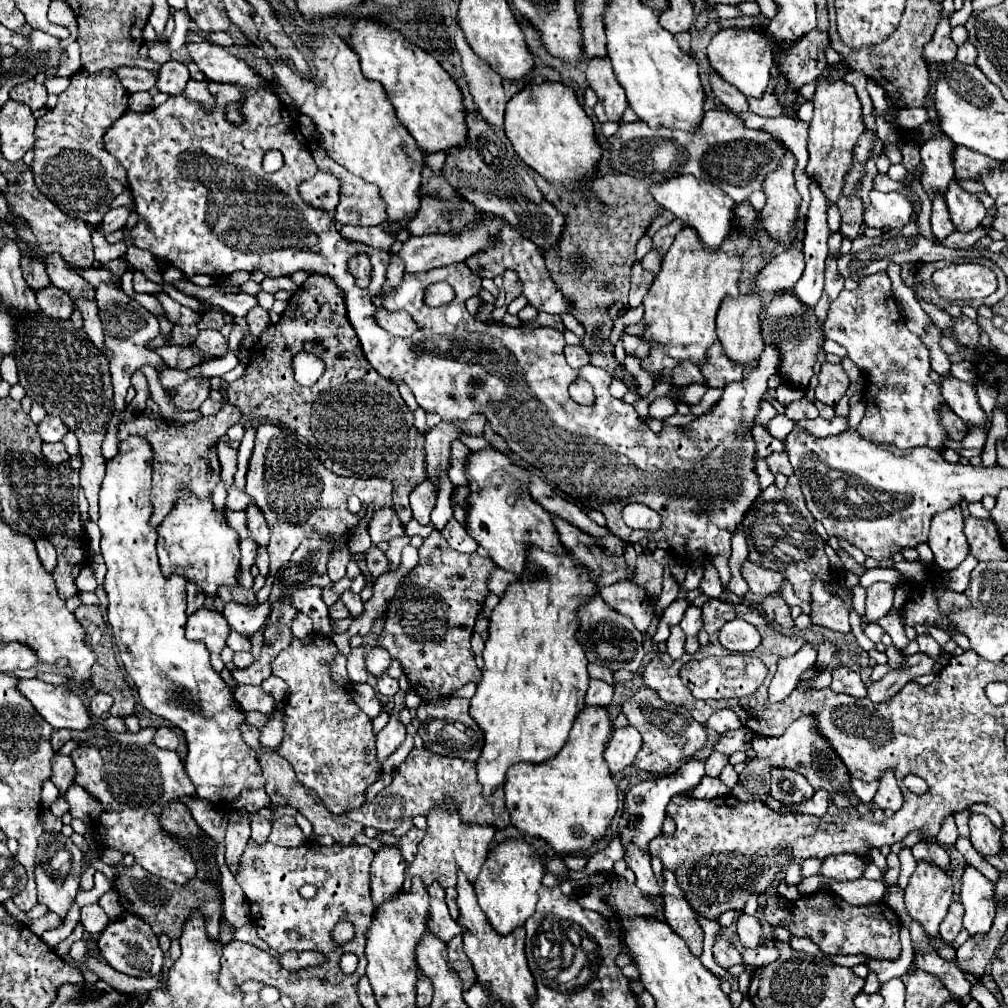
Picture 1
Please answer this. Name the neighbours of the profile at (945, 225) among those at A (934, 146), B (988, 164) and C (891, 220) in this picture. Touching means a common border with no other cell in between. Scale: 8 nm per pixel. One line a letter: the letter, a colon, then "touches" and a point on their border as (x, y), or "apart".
A: touches (935, 192)
B: apart
C: apart

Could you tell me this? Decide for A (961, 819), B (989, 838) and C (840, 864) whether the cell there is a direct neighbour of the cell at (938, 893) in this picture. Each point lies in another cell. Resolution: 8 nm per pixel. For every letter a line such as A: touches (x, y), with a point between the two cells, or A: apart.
A: apart
B: apart
C: apart

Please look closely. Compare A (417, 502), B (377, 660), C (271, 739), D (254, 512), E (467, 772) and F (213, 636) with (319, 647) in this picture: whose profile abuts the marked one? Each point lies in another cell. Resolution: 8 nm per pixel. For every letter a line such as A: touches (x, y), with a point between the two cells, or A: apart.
A: apart
B: apart
C: touches (283, 728)
D: apart
E: touches (355, 808)
F: apart

